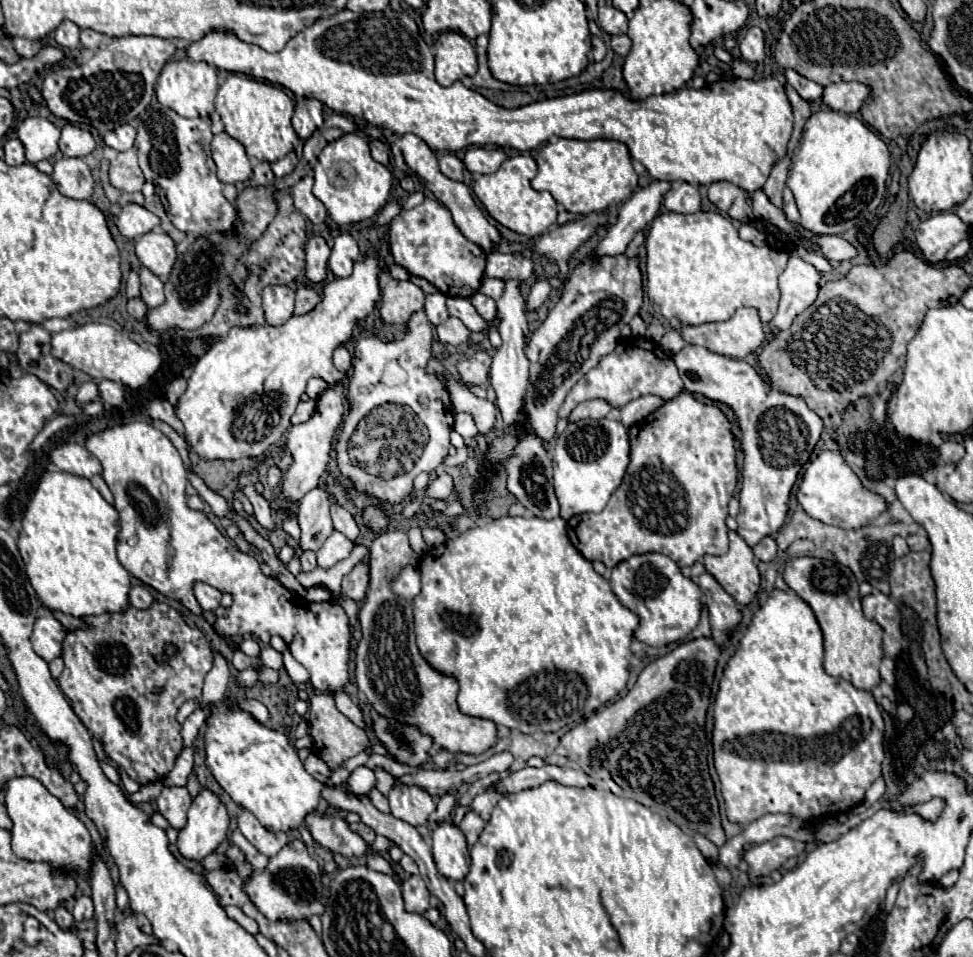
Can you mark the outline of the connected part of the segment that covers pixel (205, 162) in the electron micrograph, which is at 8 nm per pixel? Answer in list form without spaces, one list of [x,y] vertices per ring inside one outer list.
[[[155,99],[139,117],[137,143],[139,143],[139,167],[147,181],[151,181],[167,199],[167,211],[171,223],[195,237],[213,231],[229,231],[237,223],[235,207],[223,197],[223,183],[217,179],[215,163],[209,155],[211,129],[203,119],[185,119],[167,107],[161,107]]]

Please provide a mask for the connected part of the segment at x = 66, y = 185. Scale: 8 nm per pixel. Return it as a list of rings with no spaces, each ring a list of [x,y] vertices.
[[[61,157],[59,161],[55,161],[55,171],[51,179],[65,197],[91,199],[93,195],[95,179],[81,157]]]

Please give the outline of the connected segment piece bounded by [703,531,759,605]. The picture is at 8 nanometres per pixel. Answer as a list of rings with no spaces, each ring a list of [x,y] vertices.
[[[729,531],[729,551],[721,557],[703,557],[703,565],[739,605],[749,605],[759,591],[759,569],[753,559],[747,543],[735,531]]]

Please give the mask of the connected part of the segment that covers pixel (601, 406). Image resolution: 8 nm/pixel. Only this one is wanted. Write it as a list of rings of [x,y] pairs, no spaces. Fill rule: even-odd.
[[[583,401],[579,403],[571,413],[569,413],[569,421],[581,421],[581,419],[603,419],[607,413],[611,411],[611,407],[607,405],[607,401]]]

